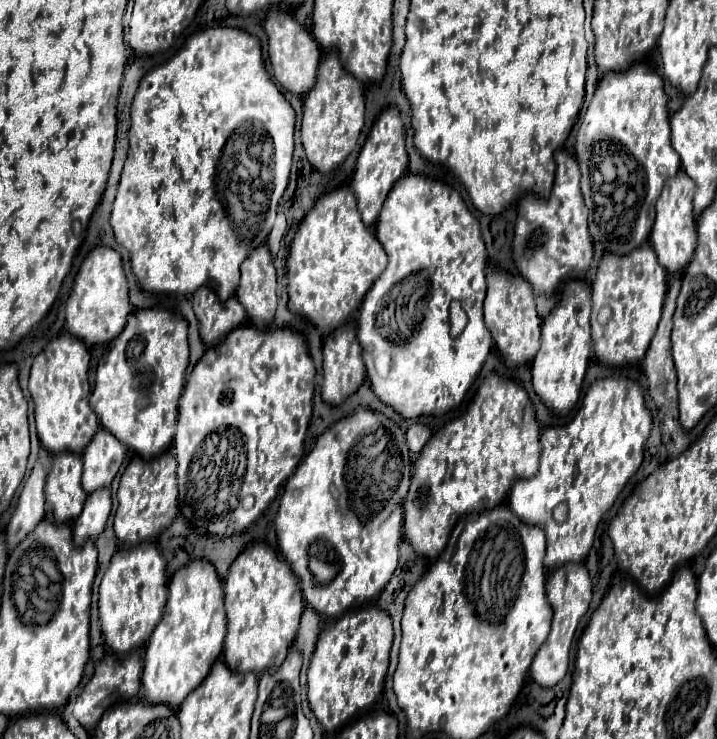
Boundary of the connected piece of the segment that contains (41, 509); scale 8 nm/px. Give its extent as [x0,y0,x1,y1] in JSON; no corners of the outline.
[7,460,47,548]

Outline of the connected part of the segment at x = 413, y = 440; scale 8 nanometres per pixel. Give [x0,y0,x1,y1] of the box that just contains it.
[407,422,431,454]

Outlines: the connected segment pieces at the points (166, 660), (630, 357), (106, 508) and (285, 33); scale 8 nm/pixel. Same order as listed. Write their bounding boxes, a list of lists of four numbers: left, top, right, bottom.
[[141,560,227,706],[591,244,667,366],[73,488,111,546],[263,10,321,96]]

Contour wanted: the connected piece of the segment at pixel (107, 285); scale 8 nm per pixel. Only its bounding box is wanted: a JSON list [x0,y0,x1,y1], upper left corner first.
[65,246,133,346]

